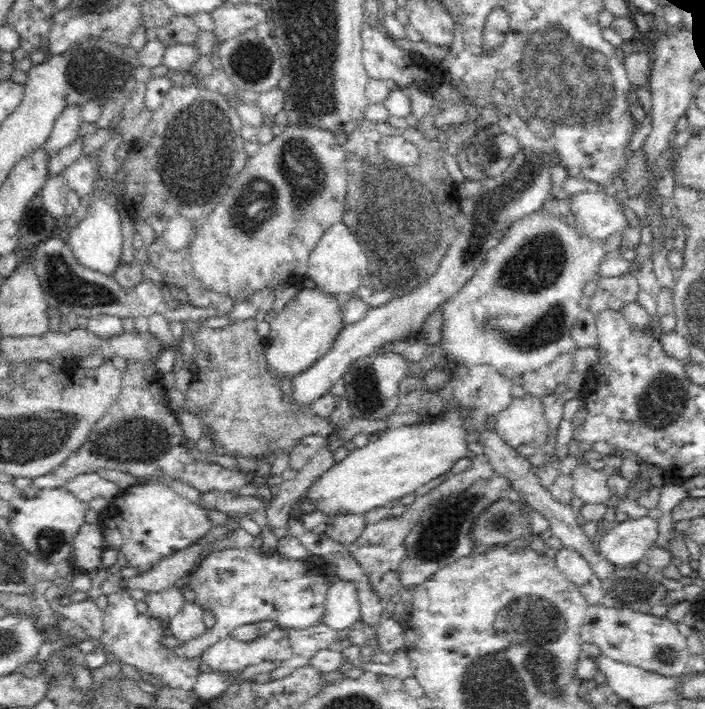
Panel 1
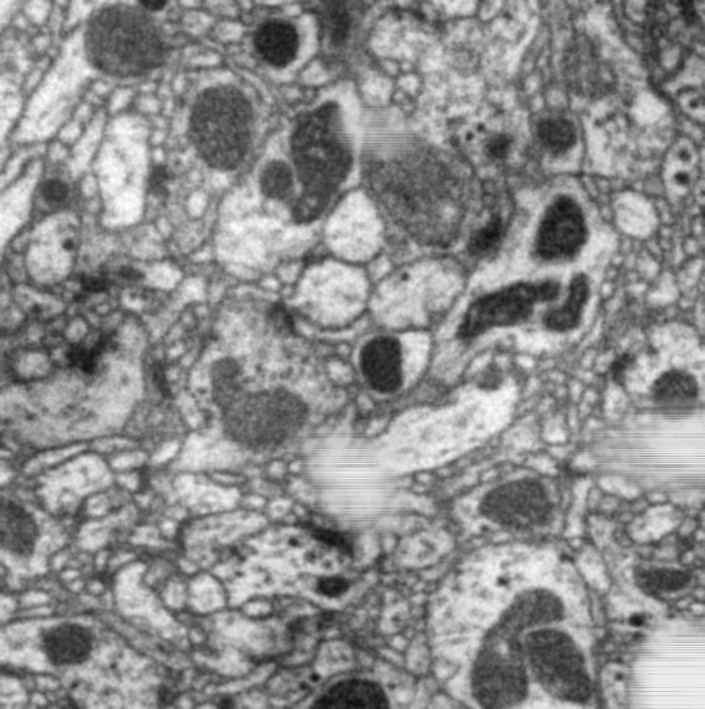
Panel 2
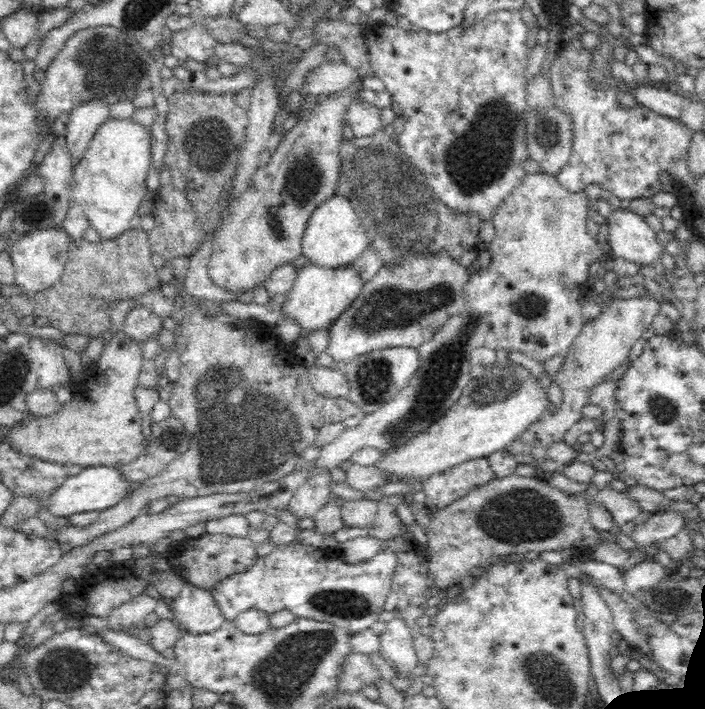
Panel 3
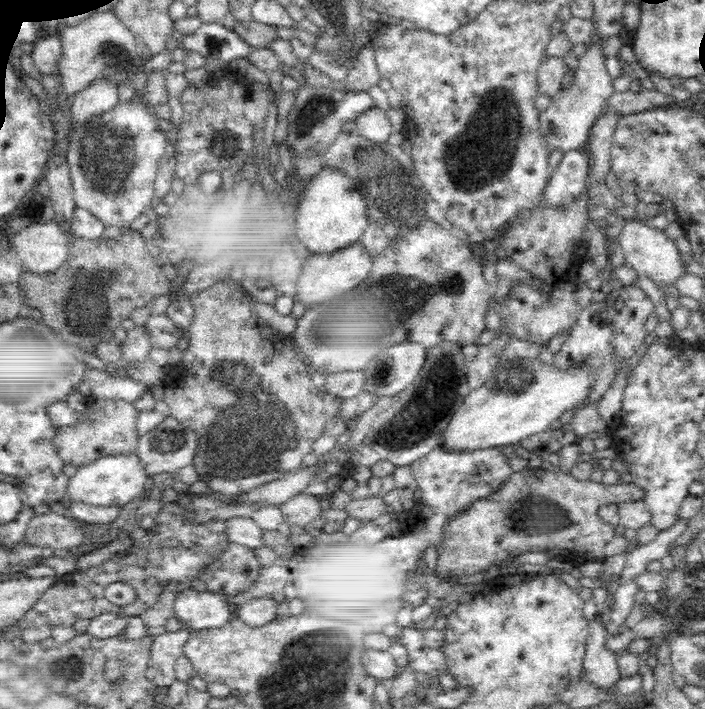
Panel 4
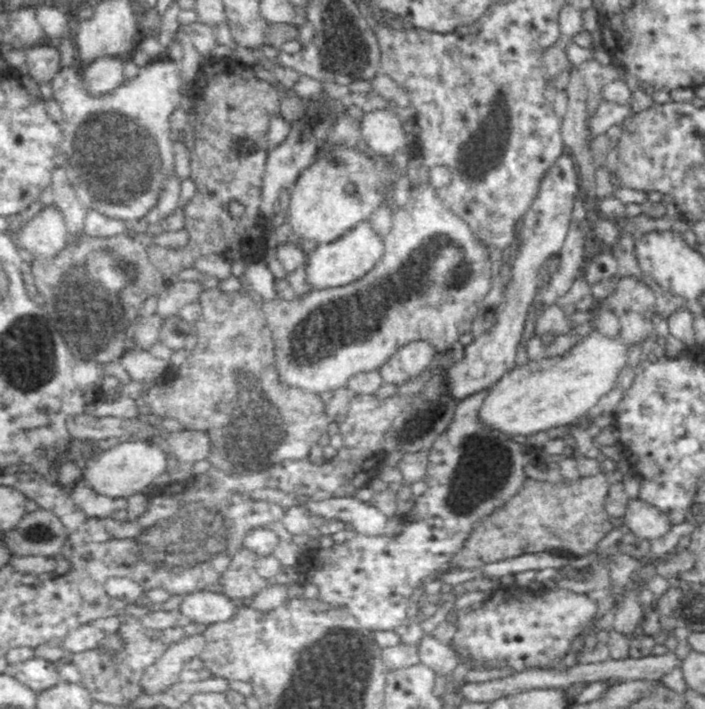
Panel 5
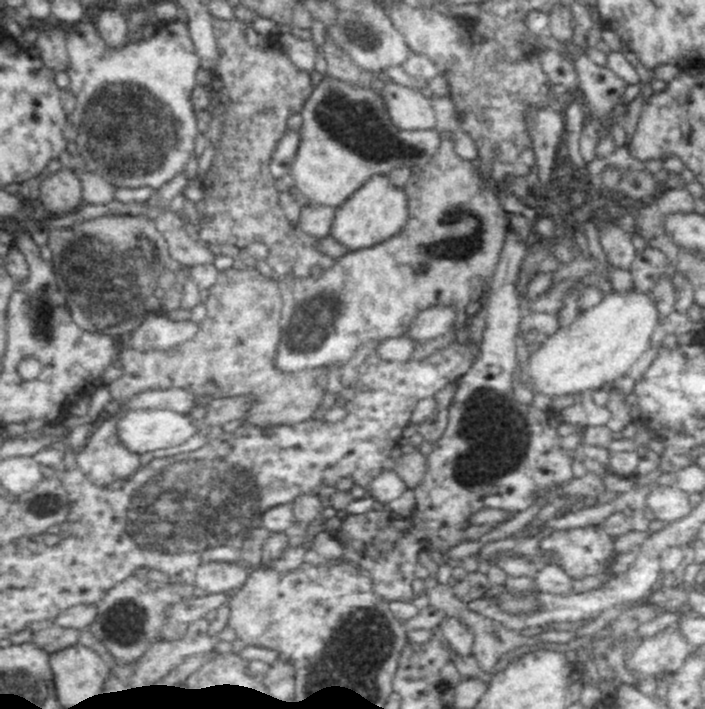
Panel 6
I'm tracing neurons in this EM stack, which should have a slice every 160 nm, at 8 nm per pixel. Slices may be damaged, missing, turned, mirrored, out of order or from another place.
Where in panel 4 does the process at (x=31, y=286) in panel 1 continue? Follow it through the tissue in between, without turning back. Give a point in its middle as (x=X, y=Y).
(x=42, y=249)

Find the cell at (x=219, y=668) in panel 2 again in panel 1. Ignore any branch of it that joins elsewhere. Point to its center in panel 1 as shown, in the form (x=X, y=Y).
(x=227, y=655)

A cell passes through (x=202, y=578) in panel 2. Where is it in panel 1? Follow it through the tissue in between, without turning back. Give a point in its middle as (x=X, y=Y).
(x=189, y=625)

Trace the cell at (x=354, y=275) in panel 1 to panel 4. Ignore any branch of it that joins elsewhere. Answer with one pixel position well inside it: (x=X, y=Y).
(x=332, y=217)

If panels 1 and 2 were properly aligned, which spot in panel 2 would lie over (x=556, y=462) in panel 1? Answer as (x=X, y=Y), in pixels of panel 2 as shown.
(x=569, y=448)

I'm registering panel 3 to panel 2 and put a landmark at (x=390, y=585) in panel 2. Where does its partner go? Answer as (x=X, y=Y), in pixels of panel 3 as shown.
(x=381, y=603)

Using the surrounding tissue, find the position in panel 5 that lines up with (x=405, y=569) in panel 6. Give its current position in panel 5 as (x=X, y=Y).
(x=395, y=597)

